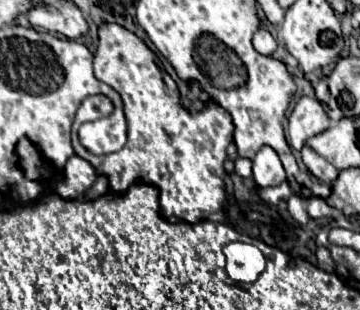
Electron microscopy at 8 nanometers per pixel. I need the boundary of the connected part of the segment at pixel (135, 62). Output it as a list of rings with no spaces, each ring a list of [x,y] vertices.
[[[103,24],[99,28],[99,48],[95,52],[93,60],[93,70],[95,76],[109,84],[113,90],[119,92],[123,100],[123,110],[127,118],[127,144],[123,150],[115,154],[105,154],[105,156],[93,156],[89,150],[85,150],[79,144],[77,130],[79,122],[73,124],[71,140],[73,140],[73,150],[77,156],[87,160],[97,176],[107,176],[109,180],[109,190],[115,194],[121,194],[129,190],[135,182],[143,182],[149,186],[155,186],[161,192],[161,214],[165,218],[177,218],[185,222],[199,222],[203,218],[209,218],[209,214],[221,211],[227,203],[225,184],[223,181],[225,170],[223,164],[227,156],[227,146],[233,140],[233,122],[227,110],[223,110],[217,104],[209,104],[205,110],[191,114],[179,104],[179,92],[177,88],[169,88],[163,80],[163,72],[157,66],[157,56],[147,48],[147,44],[137,38],[133,32],[125,30],[119,24]]]

